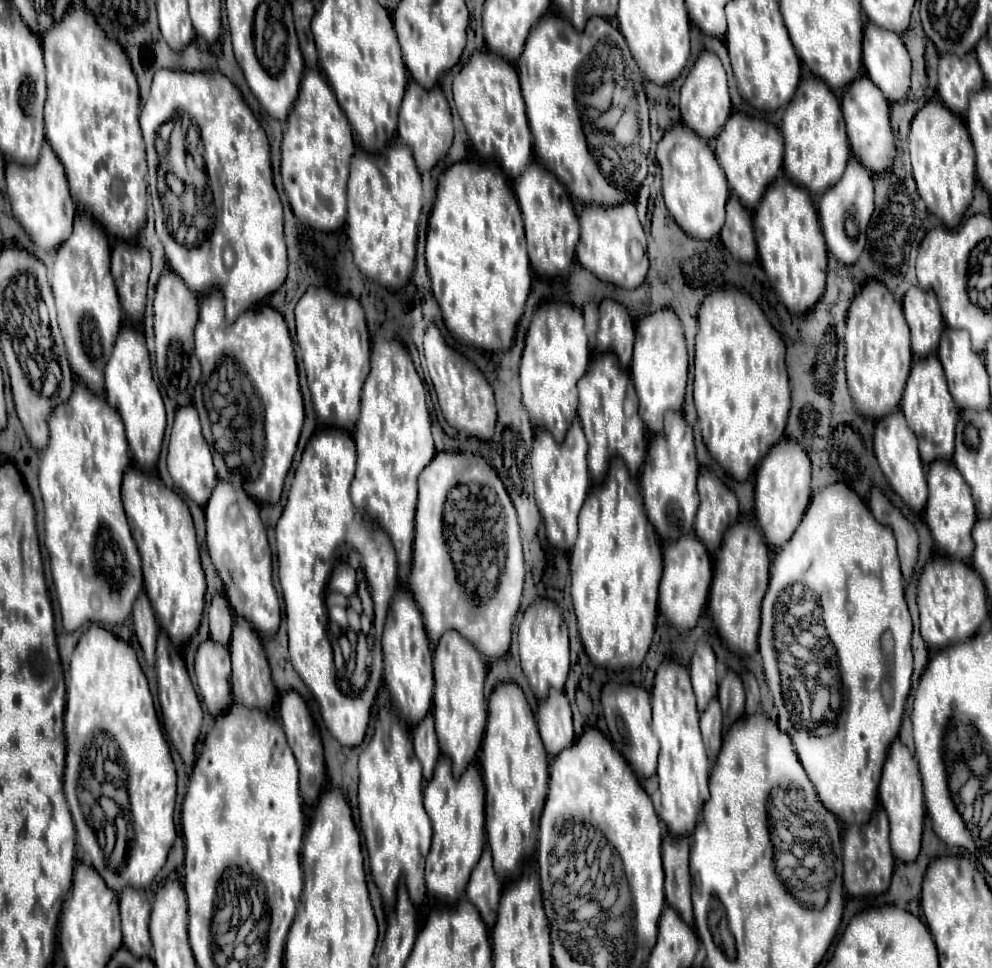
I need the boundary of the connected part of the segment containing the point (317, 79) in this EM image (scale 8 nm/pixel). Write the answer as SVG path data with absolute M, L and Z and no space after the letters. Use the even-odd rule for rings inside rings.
M309 69L301 81L299 97L287 117L281 143L281 179L295 217L323 233L337 233L347 221L347 177L355 151L351 127L325 77Z

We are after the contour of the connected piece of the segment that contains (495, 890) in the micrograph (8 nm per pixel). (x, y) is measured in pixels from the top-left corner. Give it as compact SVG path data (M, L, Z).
M485 847L479 863L475 865L475 869L471 873L465 893L467 893L467 899L479 909L487 927L495 925L501 889L503 889L503 883L491 867L491 851Z

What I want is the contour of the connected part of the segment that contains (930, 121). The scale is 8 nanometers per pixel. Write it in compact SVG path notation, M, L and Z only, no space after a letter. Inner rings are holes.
M929 101L919 109L911 123L909 153L919 197L925 201L927 209L945 225L957 225L971 205L975 189L975 151L971 147L965 123L951 115L943 103Z

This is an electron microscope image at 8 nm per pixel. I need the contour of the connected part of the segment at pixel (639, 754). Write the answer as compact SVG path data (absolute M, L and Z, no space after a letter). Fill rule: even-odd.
M609 685L601 691L601 705L611 739L619 753L627 759L637 777L653 777L657 767L659 741L651 729L651 695L637 685Z

